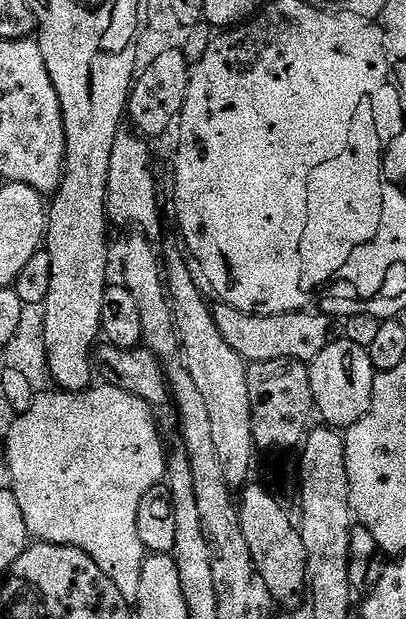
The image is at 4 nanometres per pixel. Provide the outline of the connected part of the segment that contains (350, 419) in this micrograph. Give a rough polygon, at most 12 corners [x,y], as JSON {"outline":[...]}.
{"outline":[[337,338],[308,364],[325,424],[352,427],[372,404],[367,347]]}

